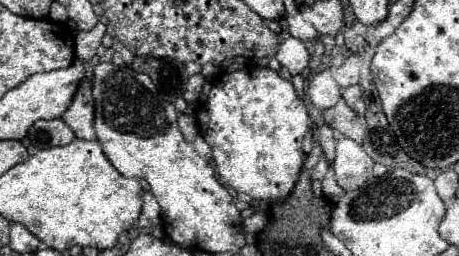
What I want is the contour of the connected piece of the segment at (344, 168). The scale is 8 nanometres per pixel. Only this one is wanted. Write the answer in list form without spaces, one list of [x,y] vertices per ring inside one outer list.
[[[342,137],[336,145],[336,157],[332,161],[332,169],[336,171],[338,185],[342,189],[358,189],[372,177],[374,161],[362,149],[360,143]]]

